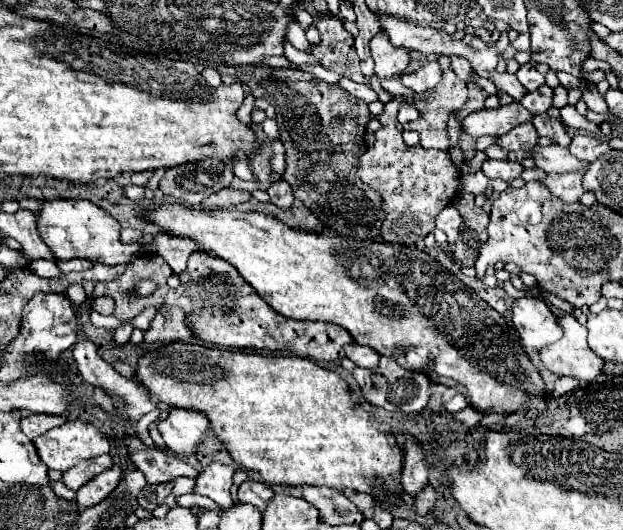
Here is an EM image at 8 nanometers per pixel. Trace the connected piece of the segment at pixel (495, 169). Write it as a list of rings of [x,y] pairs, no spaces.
[[[486,160],[482,164],[482,172],[488,178],[500,178],[500,180],[514,180],[520,178],[520,174],[524,172],[524,166],[520,162],[510,162],[510,160]]]

